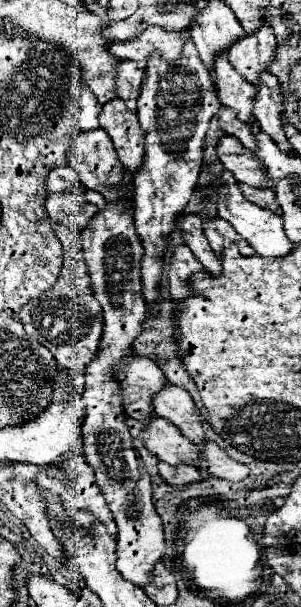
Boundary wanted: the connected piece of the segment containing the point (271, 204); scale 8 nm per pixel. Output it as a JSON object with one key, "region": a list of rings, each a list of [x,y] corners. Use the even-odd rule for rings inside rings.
{"region":[[[239,184],[241,192],[245,194],[245,198],[261,208],[267,208],[267,210],[273,210],[275,214],[281,214],[279,210],[279,202],[275,198],[275,192],[273,190],[259,190],[259,188],[251,188],[251,186],[245,186],[245,184]]]}

